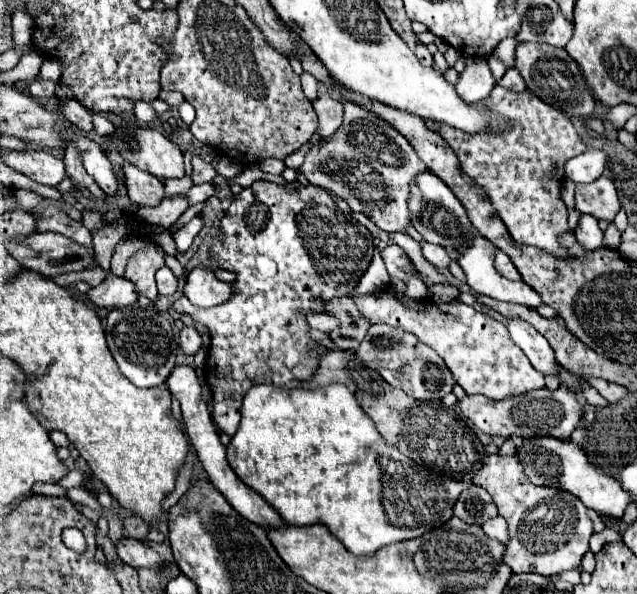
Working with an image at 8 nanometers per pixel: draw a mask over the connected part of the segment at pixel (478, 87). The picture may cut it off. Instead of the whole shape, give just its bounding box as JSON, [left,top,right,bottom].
[454,61,496,103]

